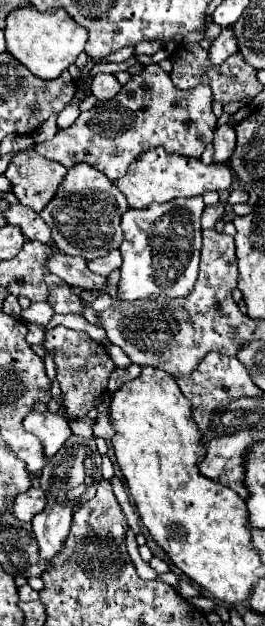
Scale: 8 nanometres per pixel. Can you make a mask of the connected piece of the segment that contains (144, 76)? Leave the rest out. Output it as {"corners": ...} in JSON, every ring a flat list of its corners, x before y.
{"corners":[[149,64,121,88,109,102,97,102,91,110,79,114,73,126,59,130,53,140,37,144,37,152,71,168,75,164,91,164,107,174,109,180,121,178,129,164,143,152,163,146,169,154,201,158,205,146,213,140,217,116,211,110,213,98,209,86,181,90,173,86,169,74,157,64]]}

